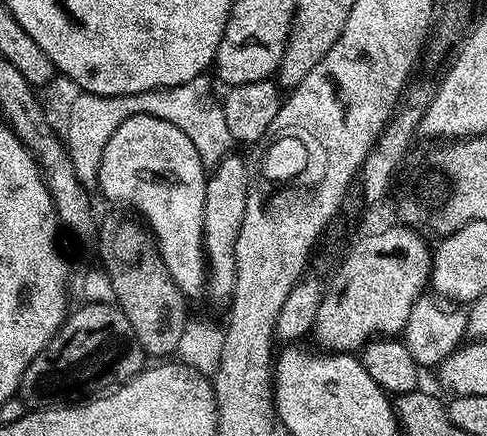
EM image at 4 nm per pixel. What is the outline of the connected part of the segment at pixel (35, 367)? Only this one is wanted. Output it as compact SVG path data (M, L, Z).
M84 302L82 306L76 311L74 308L68 314L59 332L49 341L49 345L45 345L45 349L37 353L37 357L33 357L29 369L25 369L23 379L19 382L18 394L25 400L28 408L46 409L74 405L88 397L98 396L104 389L126 383L144 370L145 356L137 341L137 333L133 333L133 325L129 325L129 317L125 317L125 313L112 304Z

